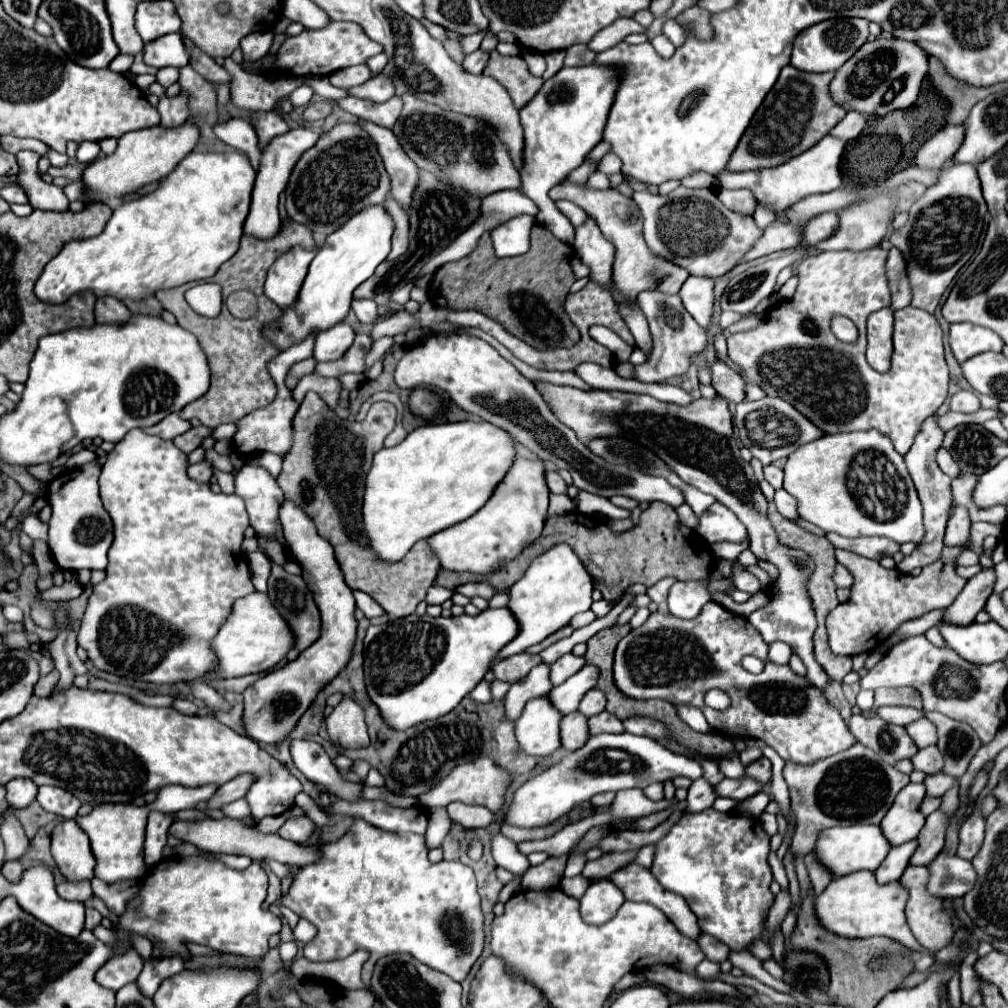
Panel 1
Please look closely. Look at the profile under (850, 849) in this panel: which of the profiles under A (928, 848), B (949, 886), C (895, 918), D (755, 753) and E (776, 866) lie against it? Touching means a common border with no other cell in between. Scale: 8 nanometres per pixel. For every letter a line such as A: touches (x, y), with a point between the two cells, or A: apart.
A: apart
B: apart
C: touches (854, 871)
D: apart
E: apart

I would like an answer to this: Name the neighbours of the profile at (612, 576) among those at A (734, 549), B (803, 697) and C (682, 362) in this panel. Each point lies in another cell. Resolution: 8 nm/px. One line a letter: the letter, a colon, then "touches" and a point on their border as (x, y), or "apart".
A: touches (712, 552)
B: touches (662, 578)
C: apart

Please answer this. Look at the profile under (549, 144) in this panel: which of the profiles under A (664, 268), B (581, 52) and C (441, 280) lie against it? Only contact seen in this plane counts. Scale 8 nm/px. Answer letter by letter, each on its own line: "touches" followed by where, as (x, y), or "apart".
A: touches (552, 187)
B: touches (579, 66)
C: touches (553, 234)

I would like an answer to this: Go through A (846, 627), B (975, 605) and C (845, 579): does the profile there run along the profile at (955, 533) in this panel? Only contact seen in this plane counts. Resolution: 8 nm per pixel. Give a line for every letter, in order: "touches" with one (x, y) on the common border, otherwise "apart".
A: touches (955, 545)
B: apart
C: apart

